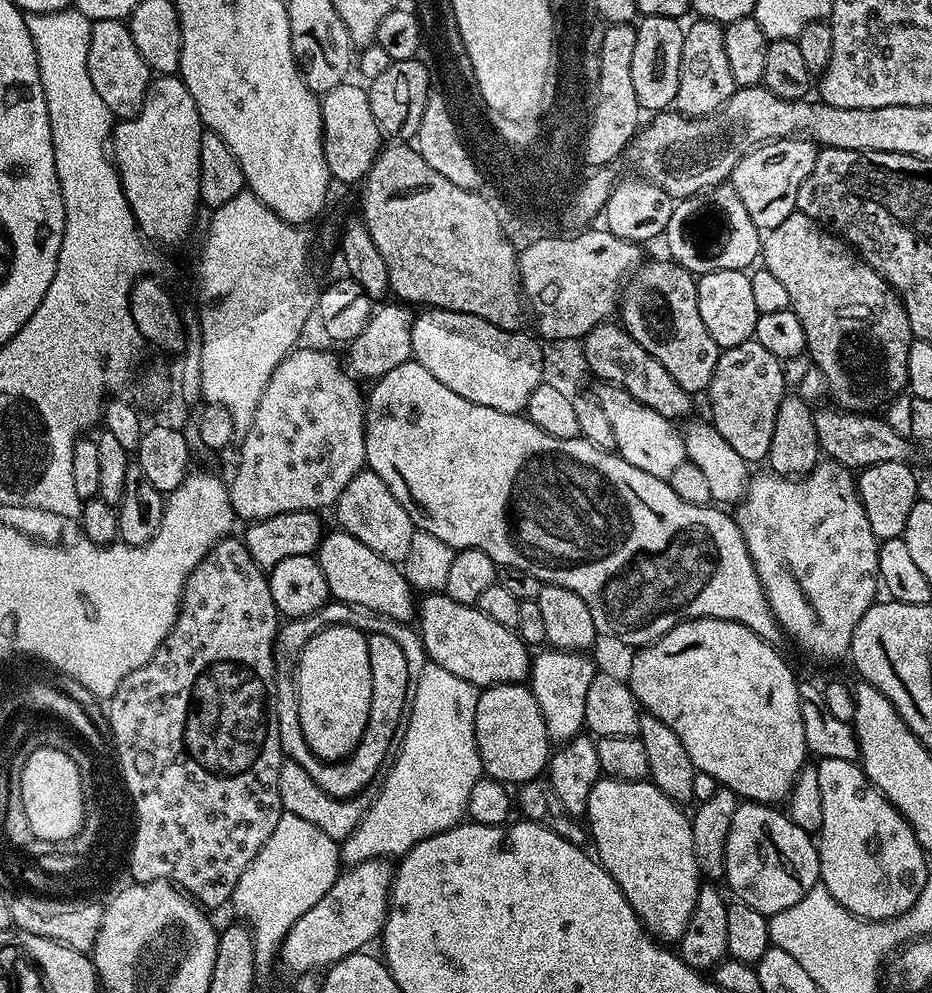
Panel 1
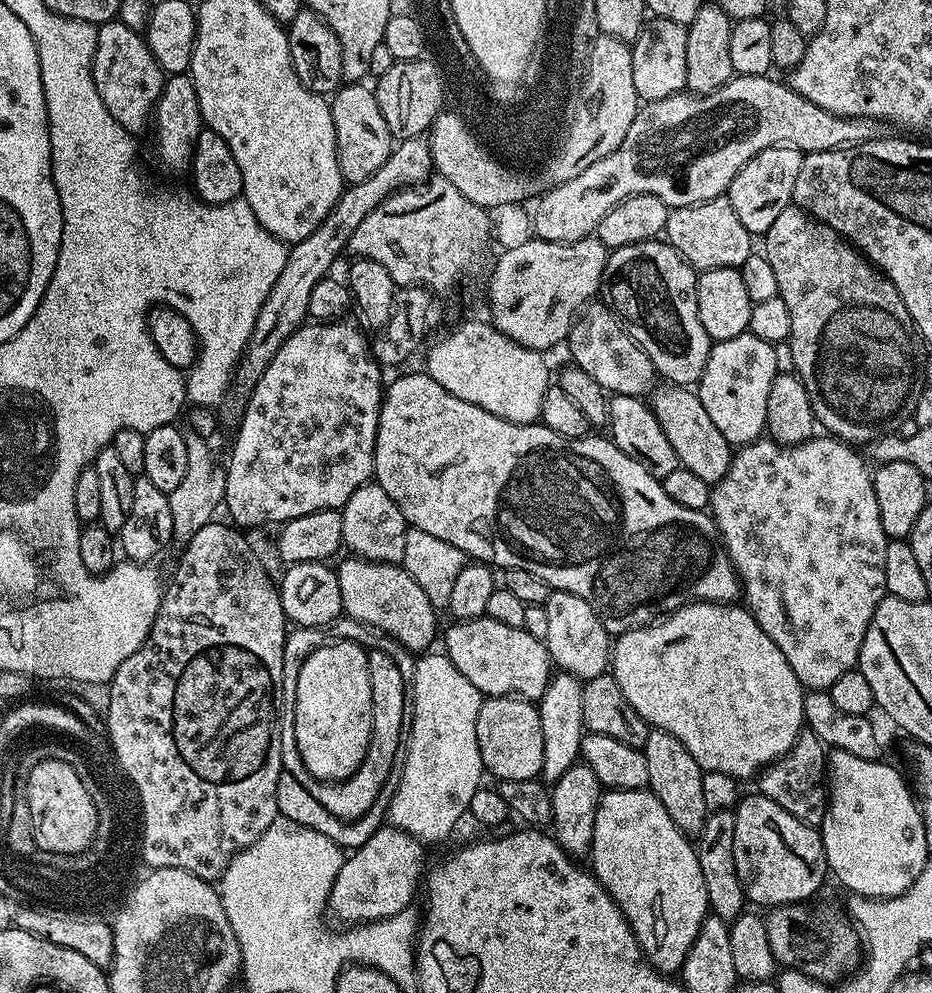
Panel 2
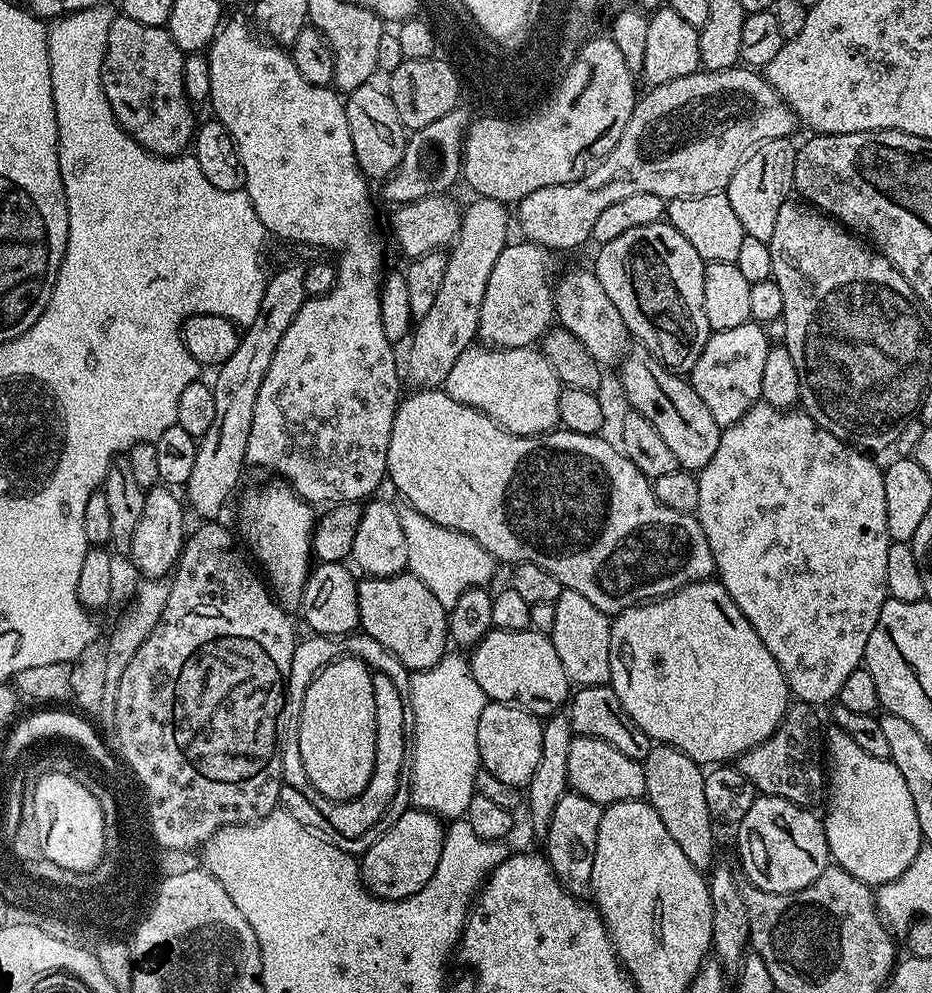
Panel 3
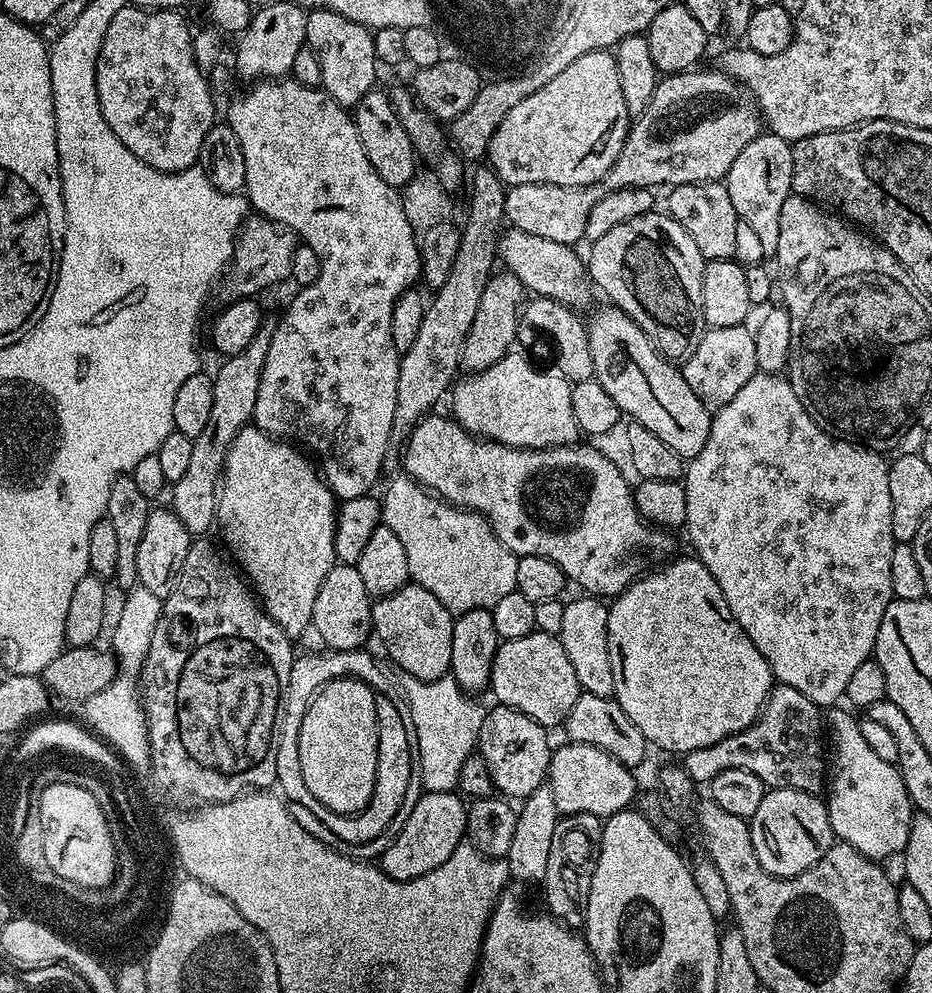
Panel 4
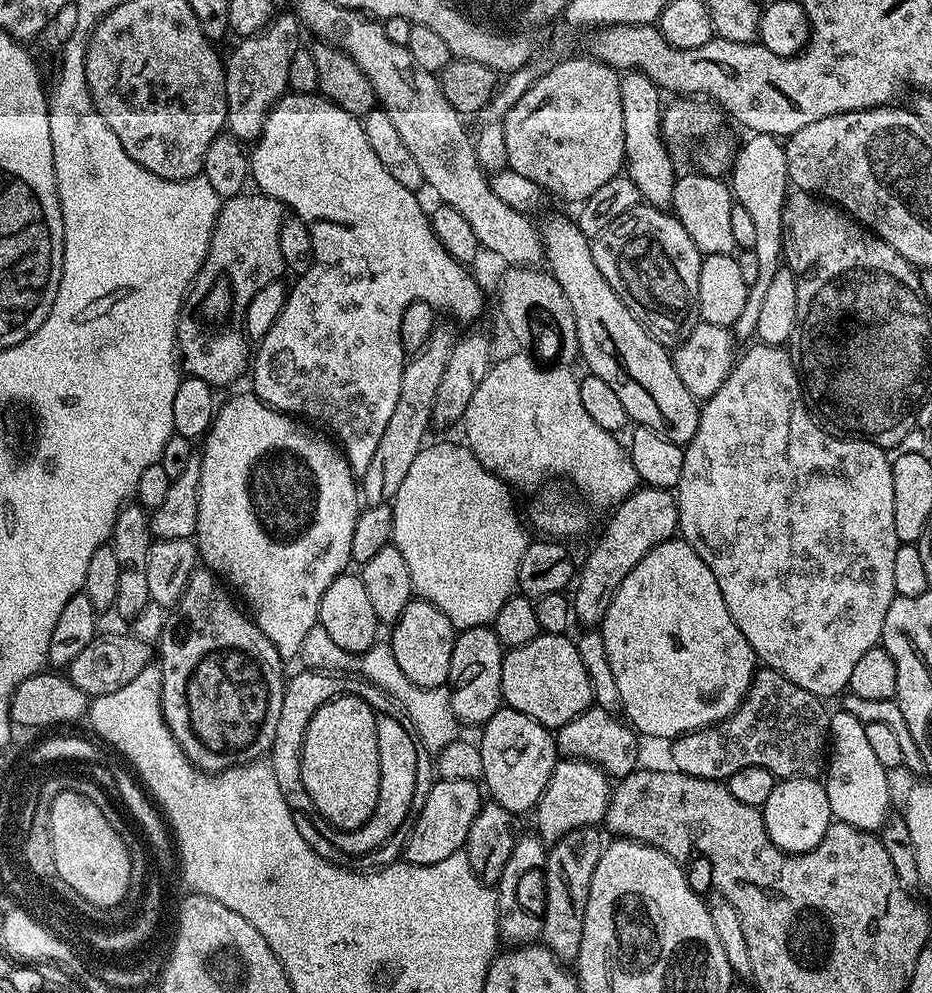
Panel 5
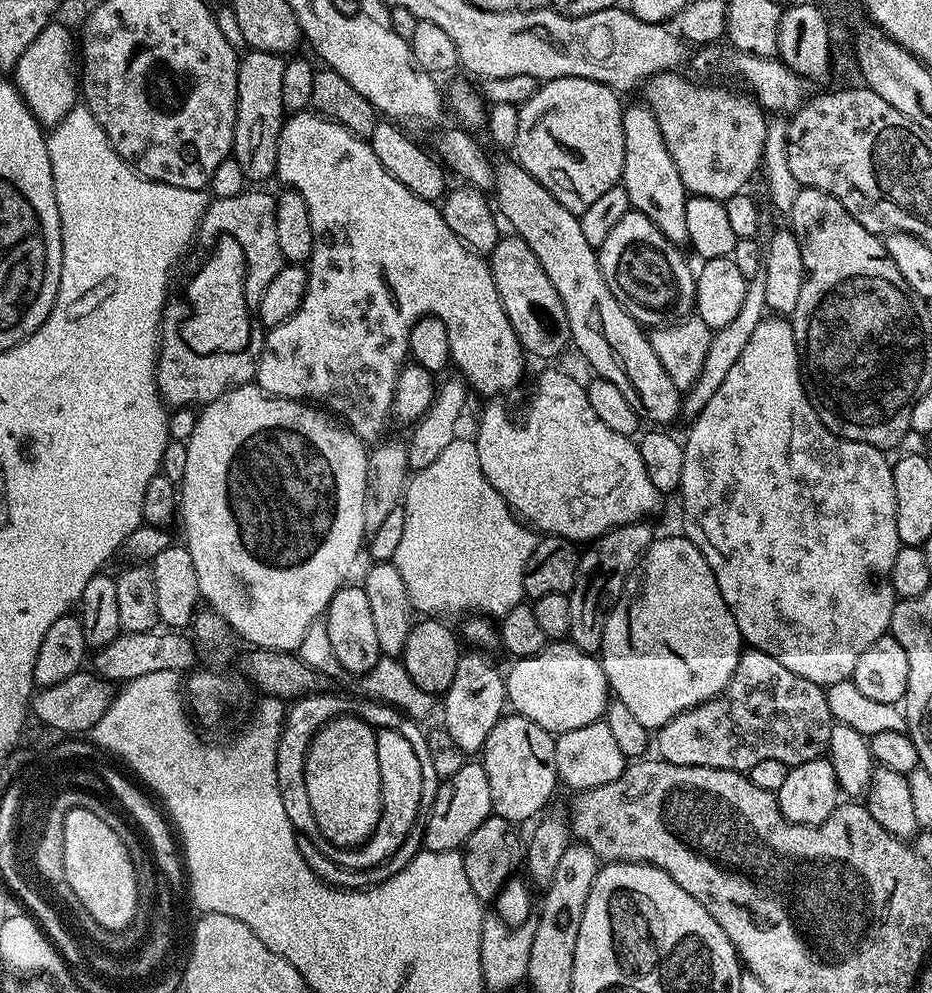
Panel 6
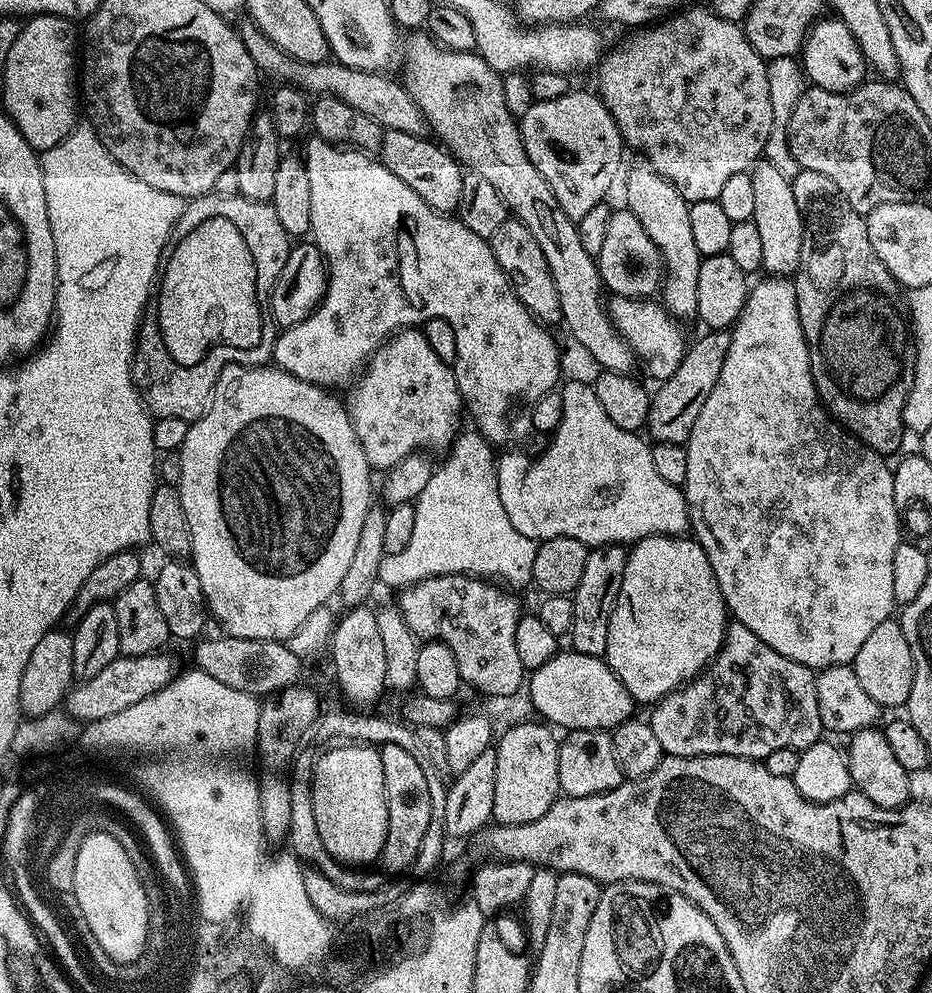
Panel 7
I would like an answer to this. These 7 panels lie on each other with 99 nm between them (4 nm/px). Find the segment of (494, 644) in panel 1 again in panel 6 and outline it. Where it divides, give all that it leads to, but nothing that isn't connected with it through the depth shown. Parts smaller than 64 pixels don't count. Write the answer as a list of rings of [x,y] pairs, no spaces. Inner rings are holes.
[[[552,642],[549,643],[544,649],[542,649],[536,656],[527,656],[521,660],[516,660],[513,663],[513,668],[506,672],[506,700],[510,705],[511,711],[518,716],[525,716],[530,718],[530,722],[534,722],[538,726],[542,726],[542,730],[551,732],[553,734],[559,734],[566,730],[578,730],[578,726],[590,726],[590,722],[601,719],[608,711],[608,705],[610,703],[610,689],[608,686],[608,679],[604,673],[604,668],[600,665],[599,659],[591,652],[583,652],[578,650],[570,642]]]

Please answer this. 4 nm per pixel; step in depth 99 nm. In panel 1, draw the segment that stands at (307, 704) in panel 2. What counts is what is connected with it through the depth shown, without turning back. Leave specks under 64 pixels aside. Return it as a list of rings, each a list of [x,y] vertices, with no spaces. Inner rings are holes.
[[[349,624],[326,626],[310,638],[296,666],[296,717],[308,749],[325,762],[343,762],[360,744],[372,709],[369,637]]]

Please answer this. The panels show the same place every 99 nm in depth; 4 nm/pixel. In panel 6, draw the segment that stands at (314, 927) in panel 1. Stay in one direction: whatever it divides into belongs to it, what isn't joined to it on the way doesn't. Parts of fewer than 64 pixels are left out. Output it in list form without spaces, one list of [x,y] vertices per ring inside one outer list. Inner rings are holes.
[[[466,762],[462,766],[462,770],[458,770],[458,774],[450,774],[450,778],[440,780],[438,786],[440,789],[435,789],[431,805],[426,812],[428,833],[424,836],[423,847],[429,852],[454,852],[463,849],[464,844],[470,838],[470,834],[474,834],[474,830],[478,830],[478,826],[482,826],[482,822],[486,822],[486,818],[493,815],[490,778],[486,778],[483,763]]]

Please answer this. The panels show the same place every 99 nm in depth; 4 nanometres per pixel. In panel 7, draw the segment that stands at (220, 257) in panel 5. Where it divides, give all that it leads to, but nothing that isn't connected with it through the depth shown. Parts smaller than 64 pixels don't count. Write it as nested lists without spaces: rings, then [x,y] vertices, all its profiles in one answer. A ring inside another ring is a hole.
[[[215,194],[207,196],[198,196],[189,199],[184,205],[184,212],[178,218],[178,222],[174,226],[172,232],[180,232],[186,234],[188,230],[192,230],[194,226],[198,226],[200,222],[204,222],[208,216],[212,214],[224,214],[234,222],[234,230],[242,236],[246,234],[248,240],[248,258],[250,258],[250,266],[259,274],[258,288],[262,289],[260,295],[260,309],[262,310],[262,326],[264,327],[264,340],[272,348],[276,345],[276,337],[278,329],[272,320],[272,311],[270,310],[270,298],[272,297],[272,287],[278,278],[278,274],[282,270],[282,266],[286,266],[286,258],[290,247],[290,237],[286,234],[286,230],[282,230],[282,222],[278,222],[278,214],[274,214],[274,206],[272,203],[263,204],[262,202],[254,202],[247,200],[245,196],[239,195],[234,198],[222,198]]]

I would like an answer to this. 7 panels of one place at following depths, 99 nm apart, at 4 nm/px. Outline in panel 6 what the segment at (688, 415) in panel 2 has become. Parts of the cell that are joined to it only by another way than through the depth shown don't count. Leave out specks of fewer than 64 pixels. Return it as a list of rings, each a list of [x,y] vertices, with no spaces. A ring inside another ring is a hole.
[[[511,163],[495,165],[494,195],[496,194],[497,200],[495,203],[498,205],[499,215],[503,219],[504,216],[508,219],[508,224],[512,227],[509,229],[523,238],[526,246],[534,250],[534,254],[538,254],[538,262],[542,262],[542,270],[546,270],[546,278],[554,282],[554,290],[558,290],[558,298],[562,298],[562,306],[566,306],[566,322],[571,343],[574,348],[576,344],[577,350],[588,359],[589,366],[596,371],[593,373],[599,379],[614,382],[614,386],[622,390],[626,402],[634,406],[634,410],[641,418],[645,421],[653,420],[656,423],[653,425],[656,426],[668,426],[672,419],[677,419],[682,403],[681,389],[676,388],[674,382],[670,382],[670,374],[666,374],[666,366],[662,366],[658,354],[654,354],[654,346],[648,340],[648,332],[621,306],[618,298],[614,298],[610,286],[606,286],[597,249],[592,248],[590,242],[586,242],[586,237],[582,235],[579,215],[566,210],[566,206],[562,206],[558,198],[554,198],[554,194],[550,194],[550,190],[542,186],[542,182],[535,180],[523,164]]]

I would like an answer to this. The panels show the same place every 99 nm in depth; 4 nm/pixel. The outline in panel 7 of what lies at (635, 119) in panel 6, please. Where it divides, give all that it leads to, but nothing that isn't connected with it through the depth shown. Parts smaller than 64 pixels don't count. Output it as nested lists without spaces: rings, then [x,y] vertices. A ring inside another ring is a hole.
[[[640,162],[637,168],[632,168],[628,172],[628,181],[624,184],[624,196],[628,211],[642,222],[642,230],[650,234],[654,246],[660,251],[660,258],[663,261],[662,283],[658,293],[659,303],[663,304],[665,311],[669,315],[676,317],[681,322],[693,319],[698,310],[698,270],[700,269],[701,254],[694,237],[690,231],[690,205],[687,200],[678,194],[678,190],[662,174],[658,174],[647,163]]]

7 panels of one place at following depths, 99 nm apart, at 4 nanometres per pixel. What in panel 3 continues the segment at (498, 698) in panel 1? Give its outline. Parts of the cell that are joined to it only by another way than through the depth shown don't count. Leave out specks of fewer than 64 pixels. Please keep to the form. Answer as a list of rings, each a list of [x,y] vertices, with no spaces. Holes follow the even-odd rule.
[[[485,703],[482,718],[478,718],[478,754],[483,771],[494,774],[498,782],[506,782],[511,788],[523,789],[530,782],[530,778],[534,778],[534,770],[538,770],[538,762],[542,758],[543,729],[541,717],[533,716],[517,704]]]

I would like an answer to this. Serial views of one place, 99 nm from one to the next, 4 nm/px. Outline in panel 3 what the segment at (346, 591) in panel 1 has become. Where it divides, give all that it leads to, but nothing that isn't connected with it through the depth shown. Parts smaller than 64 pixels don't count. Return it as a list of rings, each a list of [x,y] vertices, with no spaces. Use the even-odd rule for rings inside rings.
[[[405,570],[399,576],[387,576],[386,578],[378,578],[377,576],[369,576],[361,579],[357,583],[356,589],[358,590],[358,614],[360,615],[359,631],[365,636],[374,638],[374,642],[379,642],[380,645],[386,646],[386,650],[390,650],[390,654],[394,654],[400,659],[401,665],[406,669],[413,668],[416,672],[424,672],[427,668],[435,669],[440,663],[440,659],[444,657],[444,653],[449,651],[450,637],[448,635],[448,614],[449,609],[442,606],[442,602],[438,602],[438,598],[434,598],[434,594],[430,594],[430,590],[425,586],[422,581],[413,576],[411,572]]]

